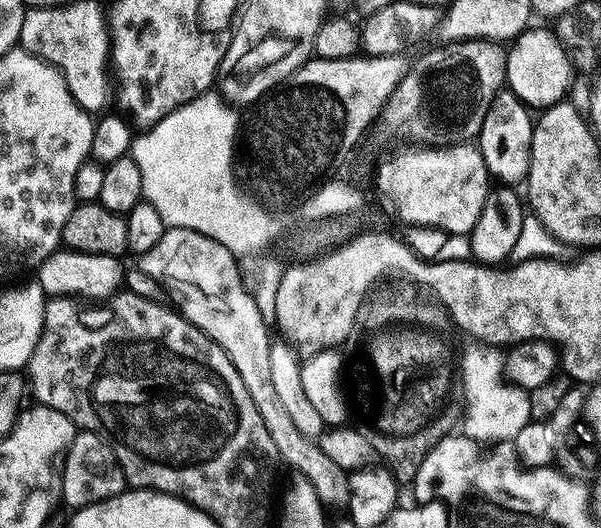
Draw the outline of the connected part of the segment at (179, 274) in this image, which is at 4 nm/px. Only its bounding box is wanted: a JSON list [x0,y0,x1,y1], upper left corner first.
[139,227,349,509]

